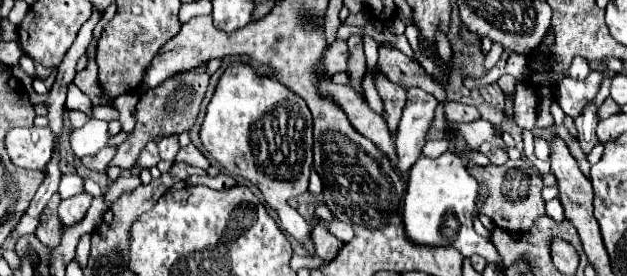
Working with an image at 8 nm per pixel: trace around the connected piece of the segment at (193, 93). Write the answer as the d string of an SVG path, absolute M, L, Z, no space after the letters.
M200 65L196 71L190 73L182 73L182 75L174 75L172 79L166 79L162 85L150 89L146 95L140 97L138 105L136 105L136 127L130 133L130 137L118 145L116 157L110 161L110 165L118 165L122 169L132 169L136 165L138 153L142 151L142 147L152 141L158 135L166 135L166 133L182 133L188 131L198 115L200 103L204 99L206 87L208 87L208 75L206 75L206 65Z

